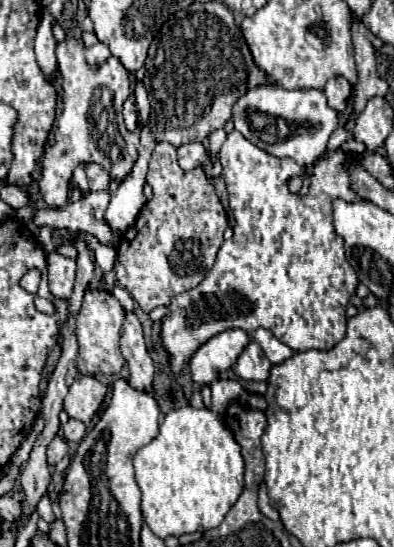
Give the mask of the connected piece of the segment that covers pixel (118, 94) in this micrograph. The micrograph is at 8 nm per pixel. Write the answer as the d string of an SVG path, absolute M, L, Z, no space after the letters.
M73 37L57 43L57 63L61 71L63 111L57 119L55 143L47 147L35 179L49 207L67 205L69 181L79 165L97 163L113 181L127 179L137 161L139 147L139 133L127 131L123 125L123 103L131 95L131 73L127 73L123 63L117 57L111 57L99 67L87 65L85 47Z

